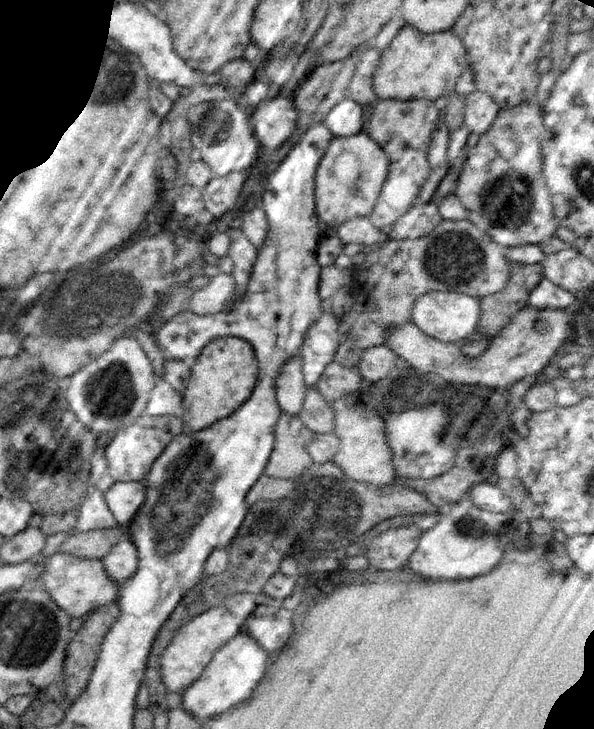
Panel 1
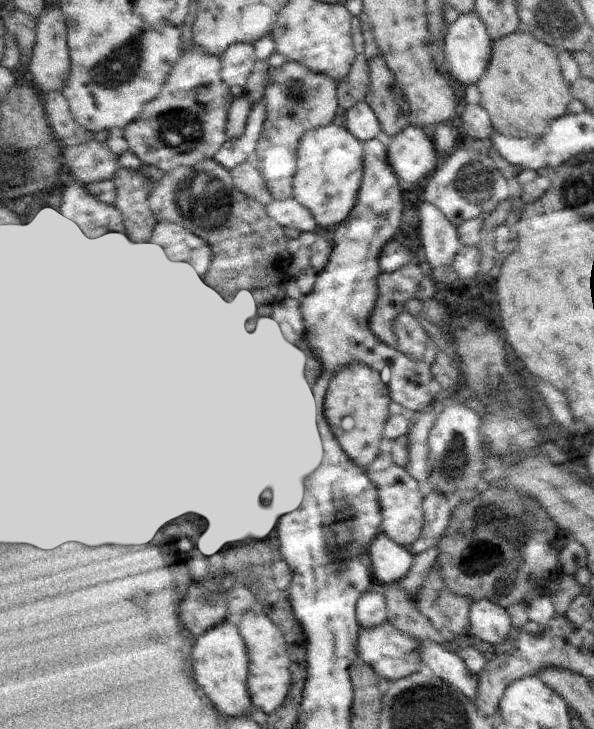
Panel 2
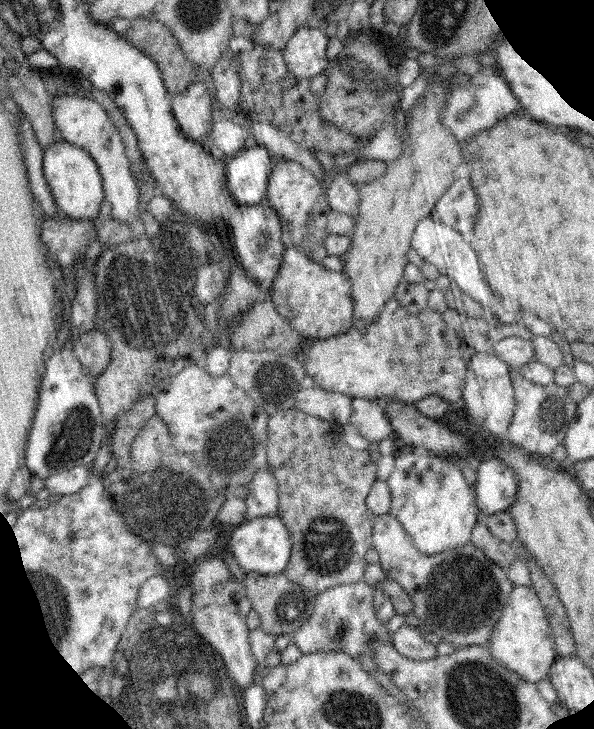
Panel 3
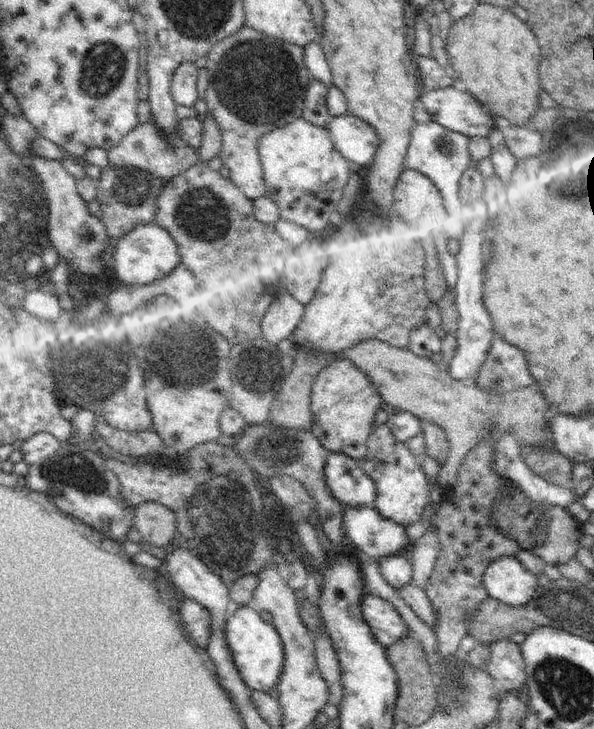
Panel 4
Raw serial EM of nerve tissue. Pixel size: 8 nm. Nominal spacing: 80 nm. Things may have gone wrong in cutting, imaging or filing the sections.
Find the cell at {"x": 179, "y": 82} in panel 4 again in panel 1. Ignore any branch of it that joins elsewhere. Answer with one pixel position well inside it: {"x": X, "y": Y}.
{"x": 481, "y": 110}

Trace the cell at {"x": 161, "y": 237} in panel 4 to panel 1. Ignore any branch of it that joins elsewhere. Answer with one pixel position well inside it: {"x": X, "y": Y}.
{"x": 449, "y": 317}

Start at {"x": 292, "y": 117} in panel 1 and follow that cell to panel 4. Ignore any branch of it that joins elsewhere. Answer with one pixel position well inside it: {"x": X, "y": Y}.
{"x": 357, "y": 142}

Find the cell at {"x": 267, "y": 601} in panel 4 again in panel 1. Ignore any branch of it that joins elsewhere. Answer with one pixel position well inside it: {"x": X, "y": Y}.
{"x": 187, "y": 657}

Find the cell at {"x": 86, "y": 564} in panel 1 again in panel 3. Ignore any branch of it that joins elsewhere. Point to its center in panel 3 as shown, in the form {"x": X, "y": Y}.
{"x": 192, "y": 108}

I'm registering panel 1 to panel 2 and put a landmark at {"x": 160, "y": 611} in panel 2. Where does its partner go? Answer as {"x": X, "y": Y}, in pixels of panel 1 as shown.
{"x": 314, "y": 646}

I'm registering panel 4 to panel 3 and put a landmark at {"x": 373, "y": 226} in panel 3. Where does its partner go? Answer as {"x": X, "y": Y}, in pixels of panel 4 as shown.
{"x": 439, "y": 412}

